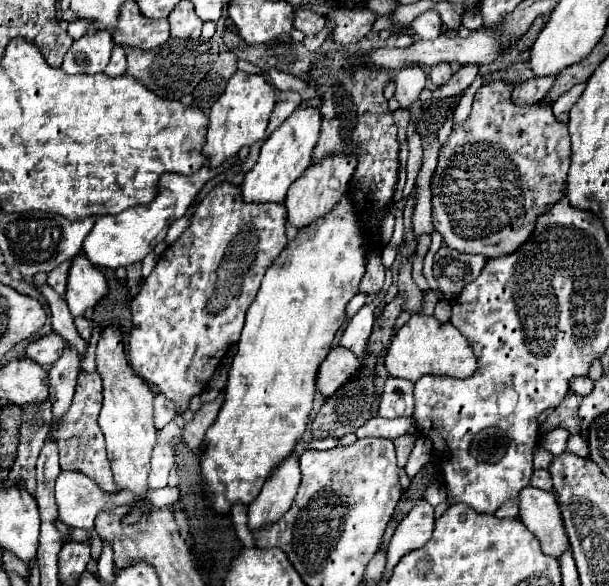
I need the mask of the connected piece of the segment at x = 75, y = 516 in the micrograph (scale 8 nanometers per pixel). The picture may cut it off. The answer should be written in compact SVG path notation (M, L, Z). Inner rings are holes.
M62 472L56 478L56 502L58 518L64 524L92 532L94 518L100 512L130 504L132 496L126 492L104 492L92 478L84 476L82 472Z

